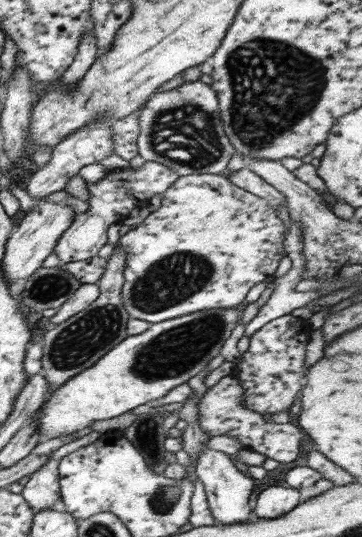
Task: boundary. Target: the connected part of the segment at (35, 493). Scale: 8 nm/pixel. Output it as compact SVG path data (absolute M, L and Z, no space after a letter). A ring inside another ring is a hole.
M85 435L62 445L50 454L49 459L40 468L29 474L28 481L22 487L21 495L32 514L40 512L40 509L60 507L57 464L63 456L86 443L87 436Z

